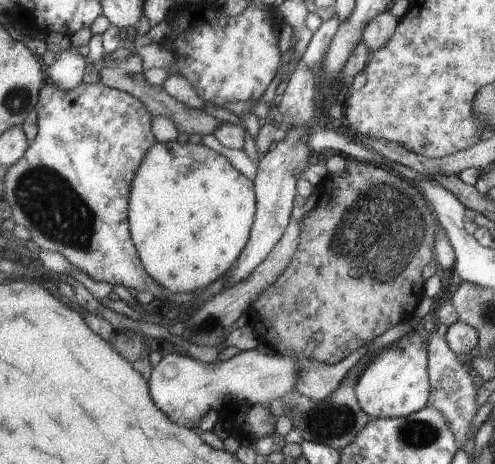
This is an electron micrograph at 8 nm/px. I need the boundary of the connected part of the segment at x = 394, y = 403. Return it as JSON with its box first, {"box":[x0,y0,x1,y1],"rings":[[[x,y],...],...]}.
{"box":[354,330,429,419],"rings":[[[413,330],[390,344],[391,348],[379,350],[368,366],[359,374],[354,385],[354,396],[360,410],[371,419],[397,418],[422,410],[429,398],[429,382],[425,356],[427,342]]]}

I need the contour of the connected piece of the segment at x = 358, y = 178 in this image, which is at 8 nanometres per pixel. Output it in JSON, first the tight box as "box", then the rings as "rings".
{"box":[244,158,436,365],"rings":[[[346,158],[345,174],[343,176],[327,176],[324,182],[318,186],[318,197],[314,208],[305,212],[297,236],[297,248],[287,262],[287,266],[272,284],[269,284],[251,304],[251,308],[246,312],[244,323],[252,330],[257,330],[258,341],[266,344],[275,354],[292,358],[307,358],[315,360],[319,364],[333,365],[344,360],[349,354],[357,351],[365,344],[371,343],[377,336],[383,334],[401,322],[409,320],[413,316],[413,310],[417,302],[421,300],[424,279],[421,270],[431,262],[433,258],[433,236],[436,236],[434,215],[432,214],[429,203],[424,197],[415,190],[415,186],[391,170],[385,170],[384,166],[373,163],[360,162]]]}

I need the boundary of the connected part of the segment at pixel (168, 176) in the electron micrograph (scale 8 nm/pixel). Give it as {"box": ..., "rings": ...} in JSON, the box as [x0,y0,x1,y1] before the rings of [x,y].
{"box":[129,142,256,293],"rings":[[[157,142],[149,148],[144,156],[143,162],[137,168],[136,176],[132,180],[131,191],[129,192],[129,232],[135,245],[137,256],[140,258],[141,266],[149,274],[149,278],[159,284],[163,290],[170,293],[193,293],[201,291],[225,272],[235,263],[237,256],[244,251],[245,244],[249,239],[249,228],[253,224],[253,214],[256,214],[256,194],[253,194],[253,184],[240,174],[229,162],[218,154],[209,150],[201,143],[177,144],[177,142]]]}

